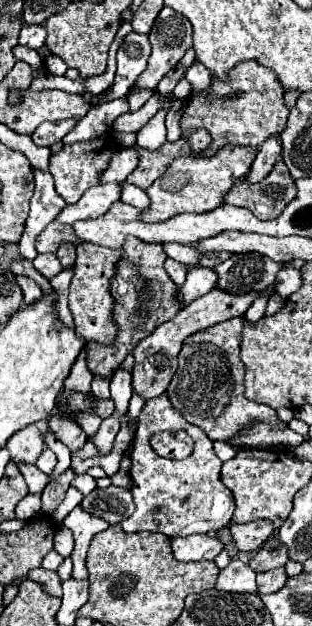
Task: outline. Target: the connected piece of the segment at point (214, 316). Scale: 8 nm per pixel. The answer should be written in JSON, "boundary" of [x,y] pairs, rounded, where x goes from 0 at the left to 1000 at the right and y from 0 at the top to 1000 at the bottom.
{"boundary":[[[885,452],[853,458],[846,465],[801,465],[801,468],[782,468],[782,471],[750,471],[750,468],[712,465],[705,458],[686,458],[673,468],[647,471],[641,478],[615,481],[603,490],[577,494],[571,503],[551,506],[538,516],[506,519],[487,529],[487,535],[462,538],[423,561],[423,567],[429,567],[429,589],[423,589],[429,628],[442,628],[462,637],[487,637],[487,634],[519,631],[538,621],[545,609],[551,609],[551,599],[558,599],[558,593],[571,586],[571,561],[577,561],[577,554],[583,554],[583,548],[590,548],[590,542],[603,535],[615,535],[615,532],[628,532],[641,526],[679,522],[692,516],[712,516],[724,510],[782,503],[814,478],[827,478],[846,468],[878,468],[878,462],[885,462]]]}

